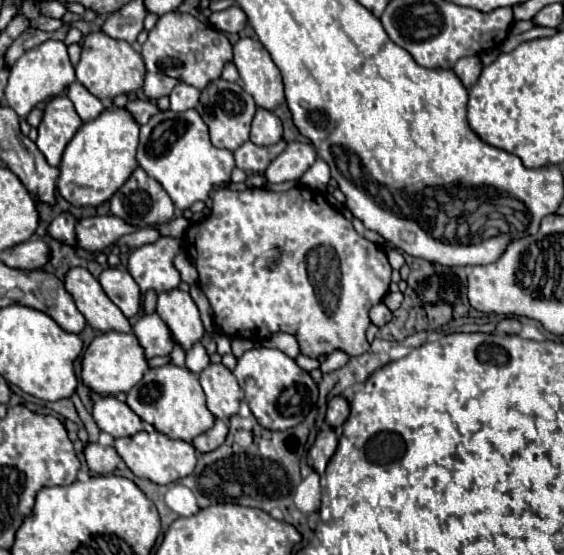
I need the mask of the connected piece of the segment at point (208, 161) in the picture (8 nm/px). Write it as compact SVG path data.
M165 110L155 114L155 118L141 126L137 162L151 178L155 178L163 186L173 204L181 210L187 210L199 200L207 200L213 188L229 182L231 170L235 166L233 152L215 148L211 144L209 128L201 120L197 110L187 110L183 114Z

